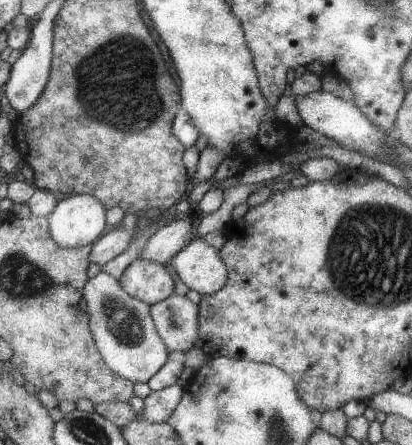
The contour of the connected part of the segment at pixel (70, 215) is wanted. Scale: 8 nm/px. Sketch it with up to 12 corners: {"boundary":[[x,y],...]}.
{"boundary":[[63,198],[46,217],[68,249],[93,244],[107,226],[104,203]]}

